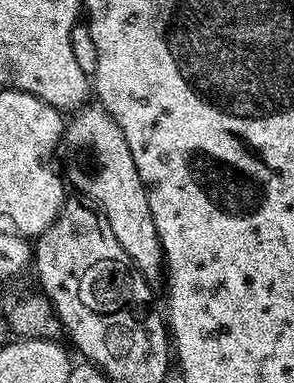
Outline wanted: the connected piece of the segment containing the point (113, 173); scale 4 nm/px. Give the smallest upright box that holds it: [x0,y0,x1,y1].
[66,104,166,284]

